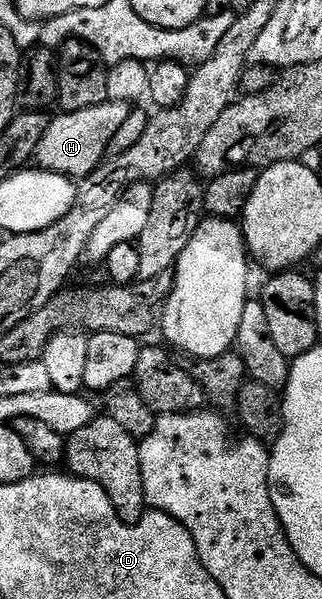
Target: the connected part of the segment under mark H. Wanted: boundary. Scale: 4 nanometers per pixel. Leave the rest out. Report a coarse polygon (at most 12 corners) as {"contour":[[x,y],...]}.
{"contour":[[131,104],[55,114],[37,166],[78,181],[102,166]]}

